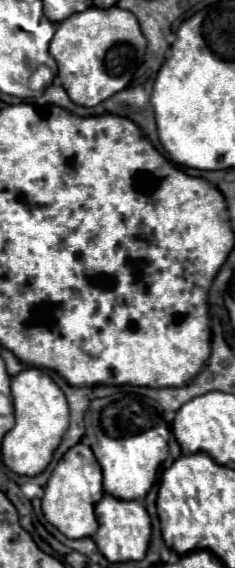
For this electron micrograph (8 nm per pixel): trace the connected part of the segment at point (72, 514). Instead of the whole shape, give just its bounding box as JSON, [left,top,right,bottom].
[42,443,104,539]

